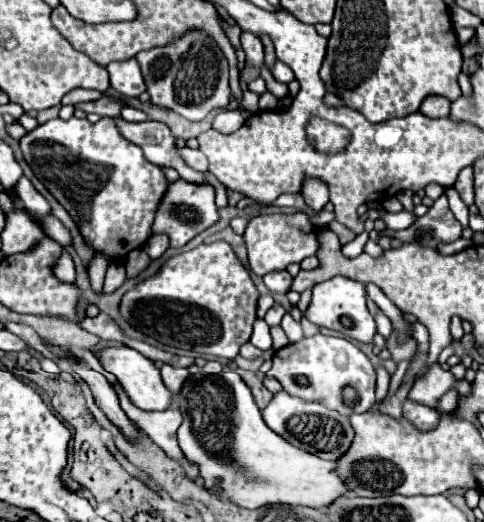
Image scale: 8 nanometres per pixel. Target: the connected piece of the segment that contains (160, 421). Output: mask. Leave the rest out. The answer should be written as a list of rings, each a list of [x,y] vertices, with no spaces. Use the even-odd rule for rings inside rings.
[[[115,383],[113,389],[115,389],[115,393],[119,397],[119,405],[121,405],[123,413],[129,417],[129,421],[135,423],[141,431],[145,431],[169,457],[181,461],[185,471],[187,471],[187,475],[193,481],[197,481],[199,485],[203,485],[203,481],[199,479],[199,471],[183,457],[183,453],[181,453],[181,449],[177,445],[177,429],[181,425],[179,409],[171,407],[171,409],[167,409],[163,413],[157,413],[157,411],[147,413],[147,411],[141,411],[141,409],[135,409],[135,405],[131,405],[129,397],[125,395],[125,391],[121,389],[119,383]]]

